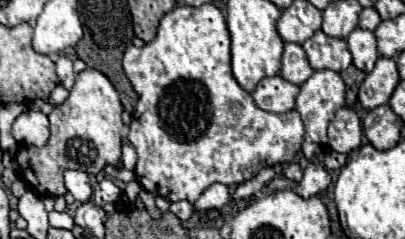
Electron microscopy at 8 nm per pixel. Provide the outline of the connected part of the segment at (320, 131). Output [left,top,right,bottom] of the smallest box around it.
[296,70,344,158]

